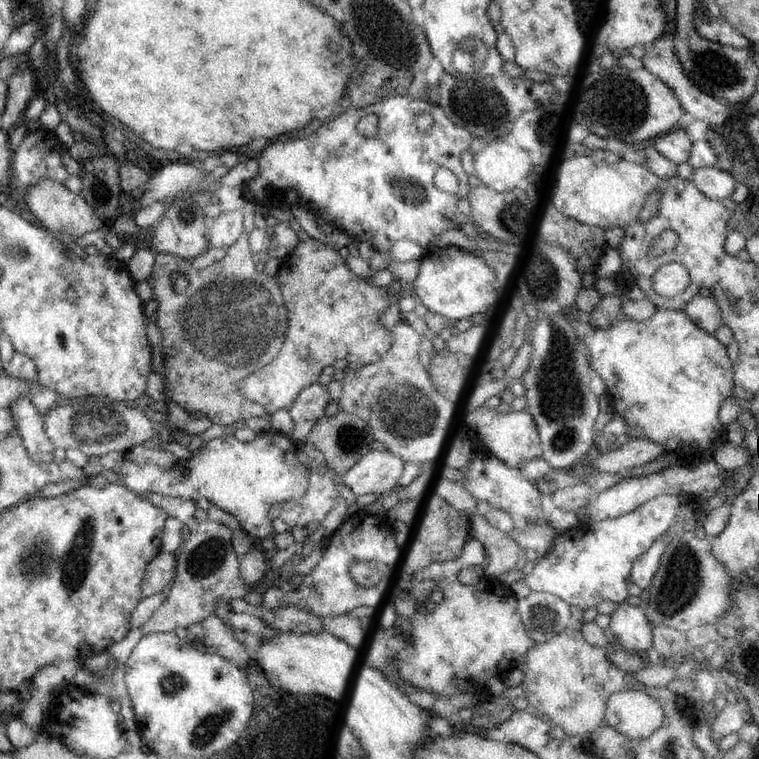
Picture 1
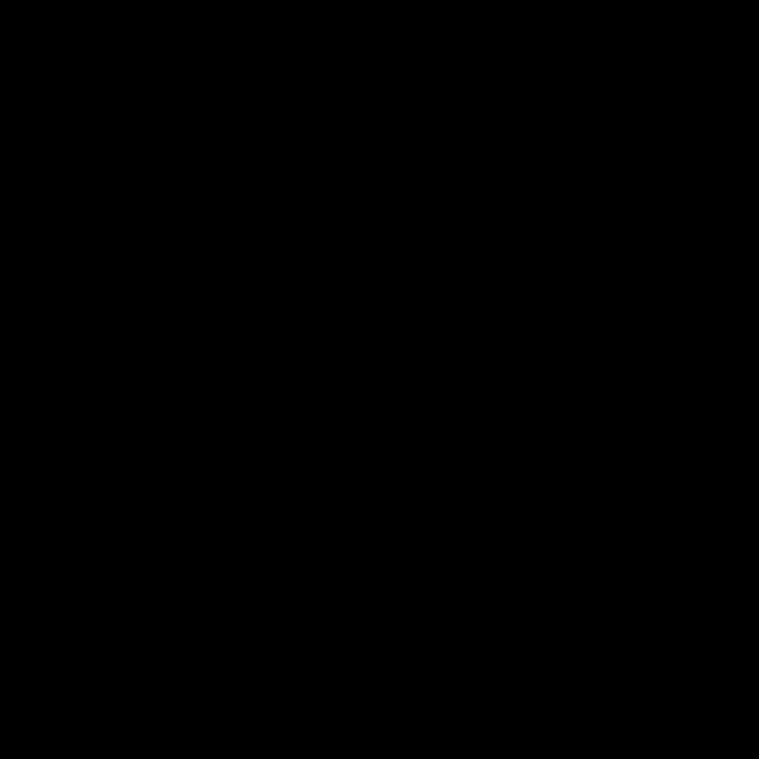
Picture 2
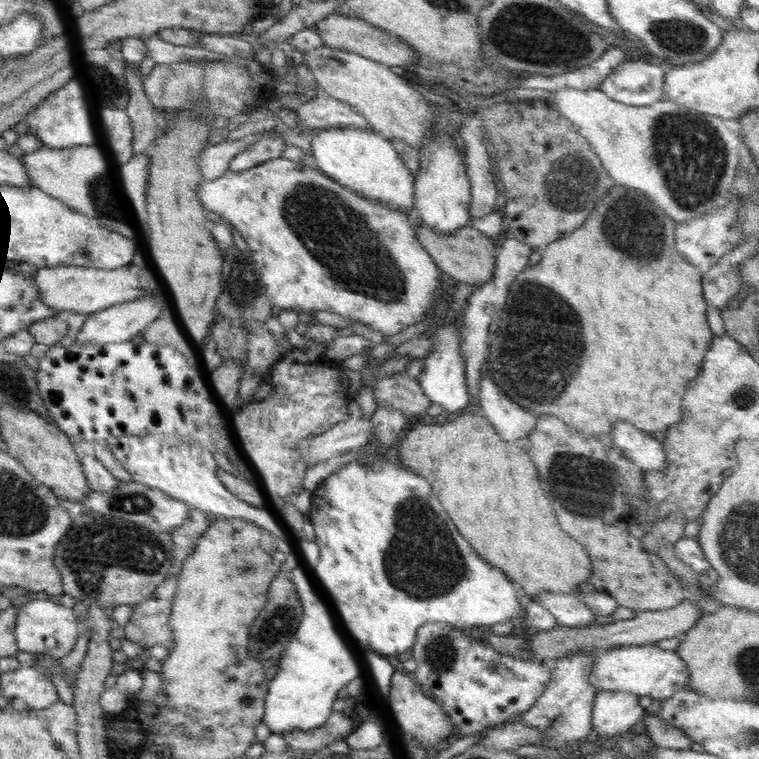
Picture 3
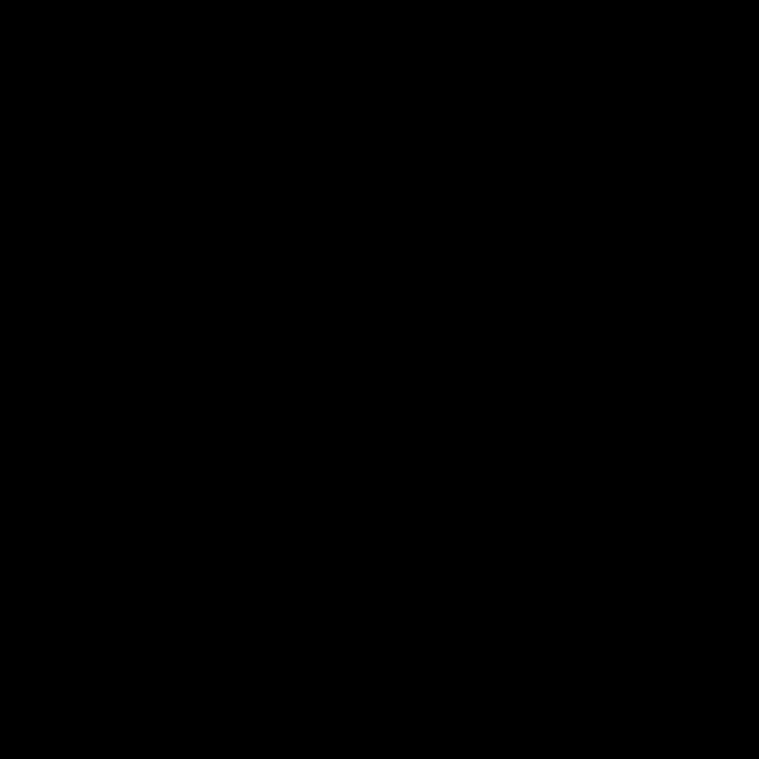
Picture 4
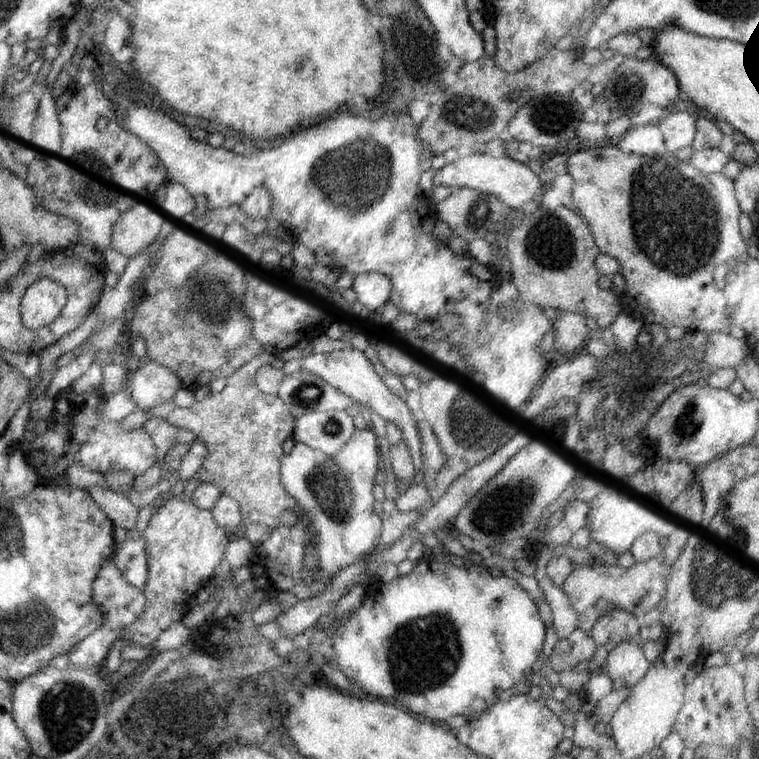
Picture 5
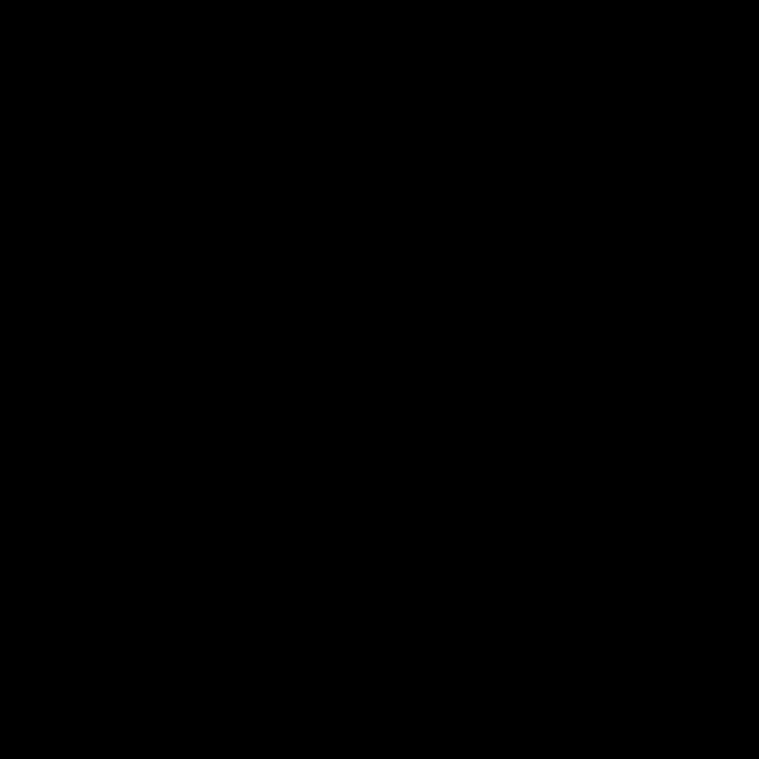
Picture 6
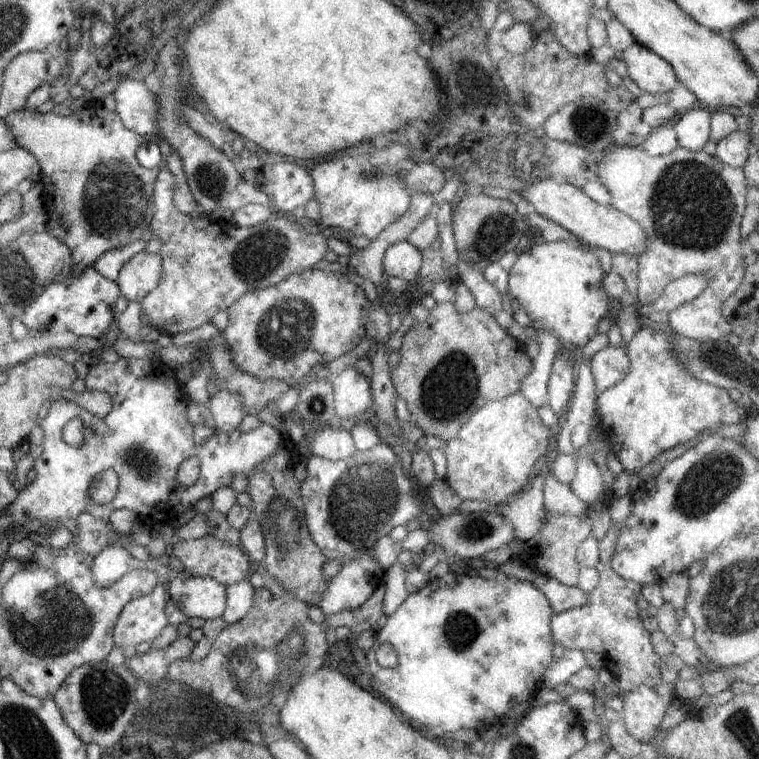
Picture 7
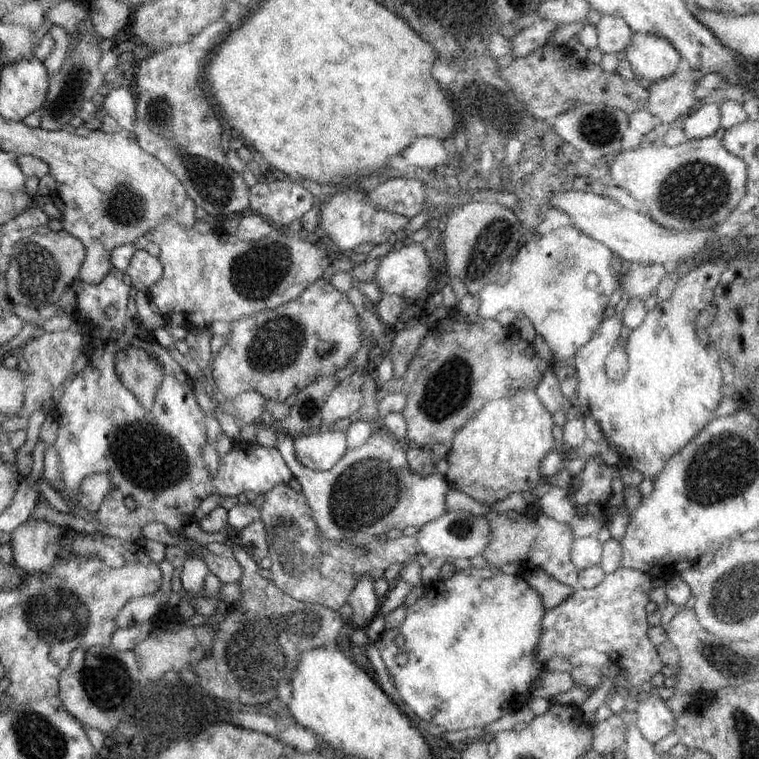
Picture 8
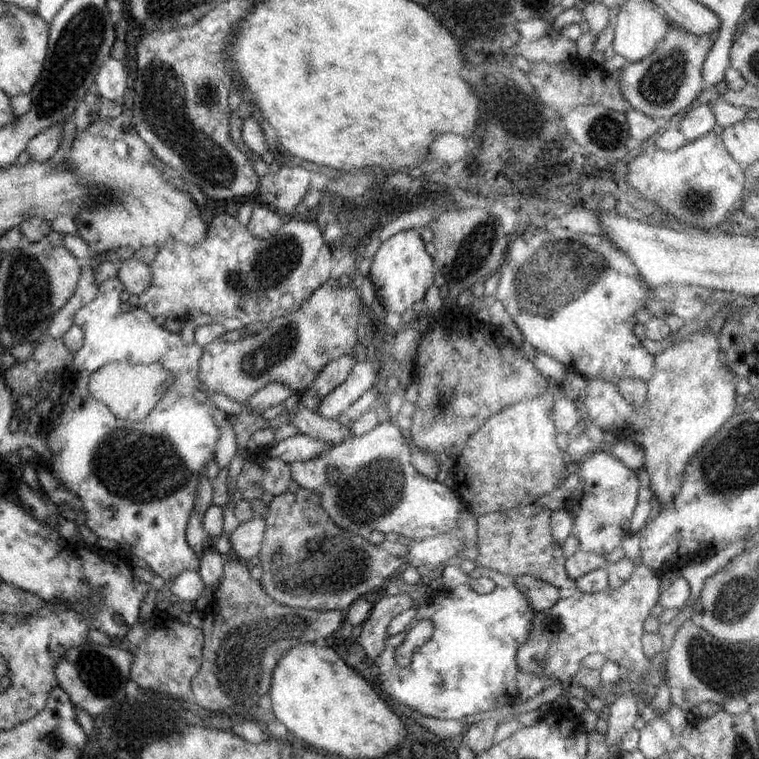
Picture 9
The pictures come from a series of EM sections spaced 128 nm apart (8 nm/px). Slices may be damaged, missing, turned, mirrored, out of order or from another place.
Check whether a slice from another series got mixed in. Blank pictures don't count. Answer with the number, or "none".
3

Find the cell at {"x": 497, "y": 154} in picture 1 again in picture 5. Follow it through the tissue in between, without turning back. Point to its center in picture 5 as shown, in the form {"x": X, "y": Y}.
{"x": 501, "y": 177}

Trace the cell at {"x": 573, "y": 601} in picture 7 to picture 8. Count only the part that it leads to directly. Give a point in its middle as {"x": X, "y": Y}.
{"x": 551, "y": 593}

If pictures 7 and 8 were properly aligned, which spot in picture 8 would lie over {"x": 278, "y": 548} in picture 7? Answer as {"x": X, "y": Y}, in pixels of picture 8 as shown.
{"x": 281, "y": 551}

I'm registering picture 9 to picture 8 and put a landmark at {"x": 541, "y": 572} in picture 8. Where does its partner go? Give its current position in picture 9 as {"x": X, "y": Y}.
{"x": 545, "y": 576}

